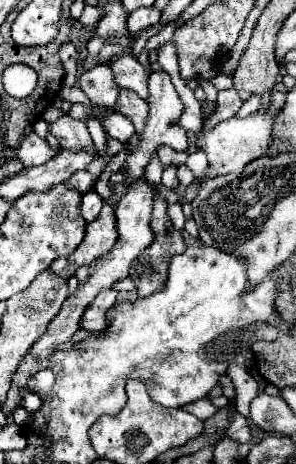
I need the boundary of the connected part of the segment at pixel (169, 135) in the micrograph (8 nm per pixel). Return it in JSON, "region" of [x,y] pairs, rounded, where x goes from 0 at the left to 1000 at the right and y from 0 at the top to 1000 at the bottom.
{"region":[[[520,155],[507,168],[500,168],[500,224],[507,224],[507,246],[500,246],[500,259],[493,259],[493,272],[480,280],[480,289],[466,293],[466,306],[453,319],[432,319],[432,345],[426,345],[426,358],[419,358],[419,371],[426,371],[426,397],[446,397],[459,392],[493,358],[507,353],[514,336],[527,332],[534,315],[561,310],[561,315],[581,315],[588,323],[628,323],[635,319],[635,293],[628,284],[615,280],[615,272],[601,267],[615,241],[622,241],[622,224],[601,207],[601,198],[588,194],[588,181],[574,177],[574,164],[561,155]]]}

